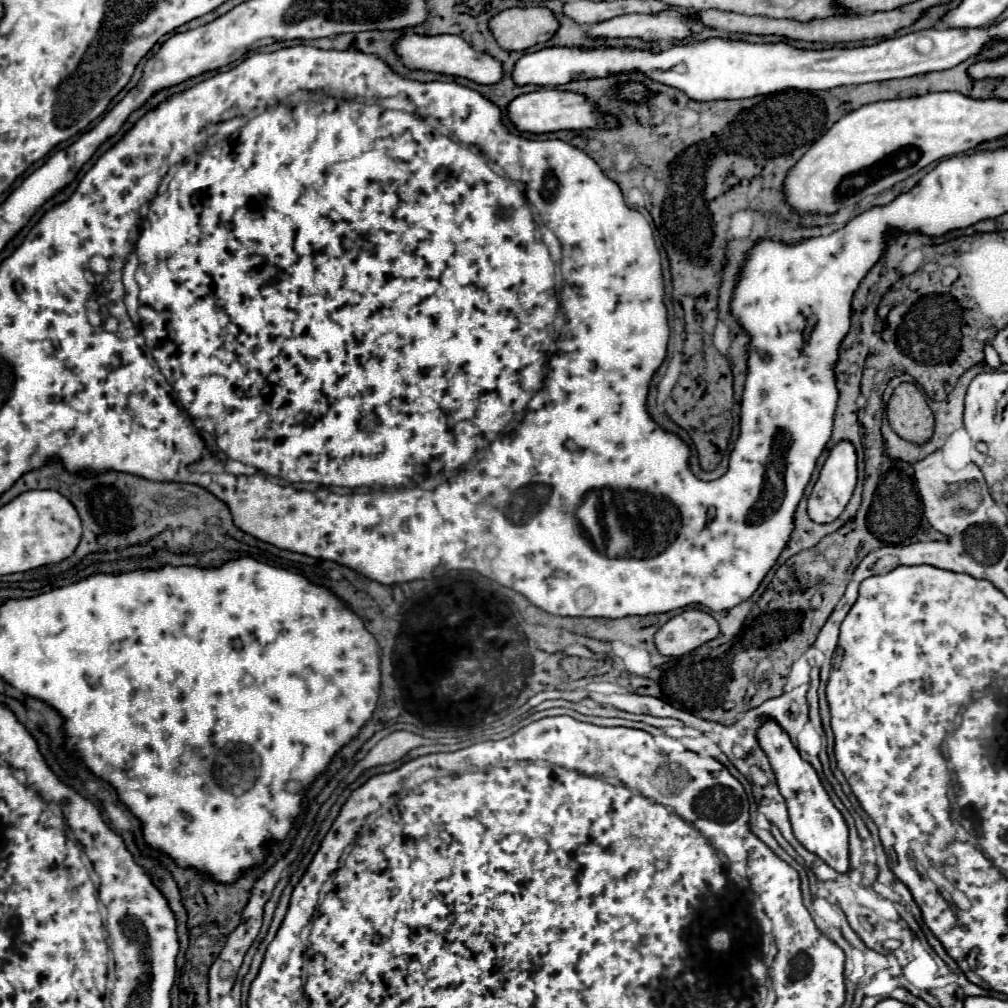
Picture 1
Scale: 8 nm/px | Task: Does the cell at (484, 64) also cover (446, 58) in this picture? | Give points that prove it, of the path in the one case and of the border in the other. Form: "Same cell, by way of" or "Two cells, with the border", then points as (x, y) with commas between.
Same cell, by way of (465, 62)

